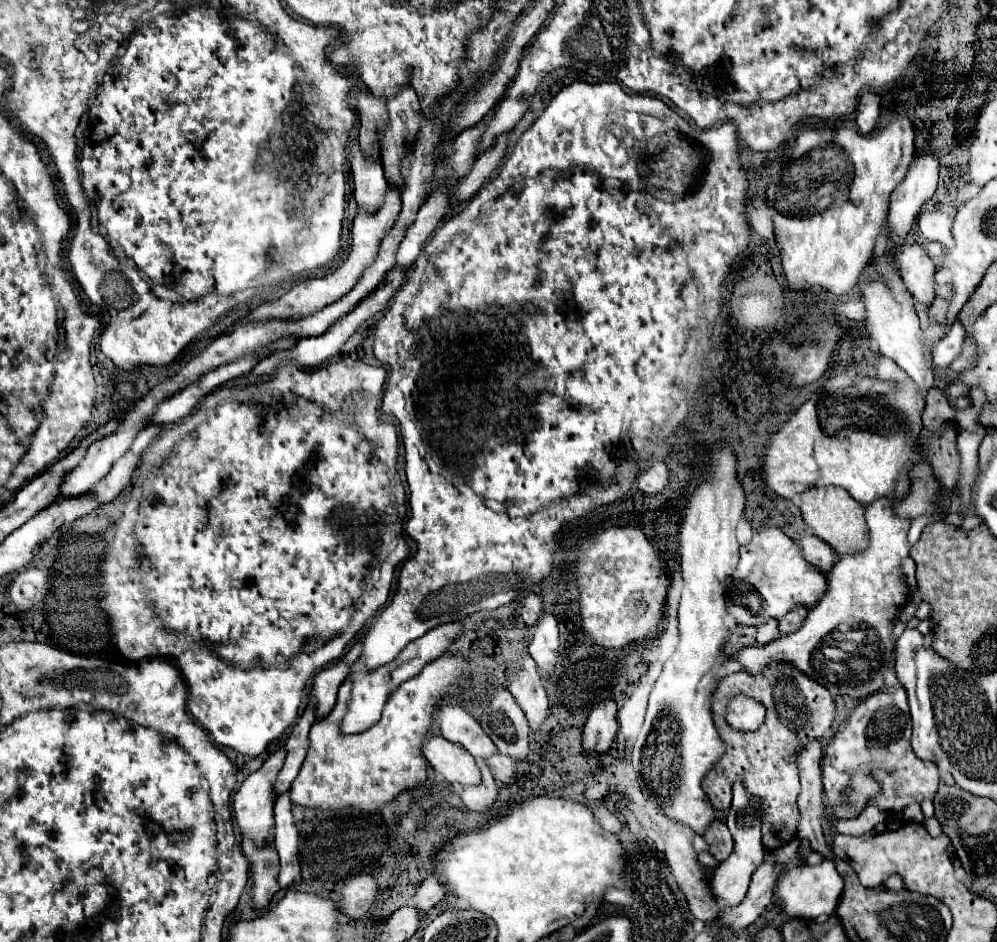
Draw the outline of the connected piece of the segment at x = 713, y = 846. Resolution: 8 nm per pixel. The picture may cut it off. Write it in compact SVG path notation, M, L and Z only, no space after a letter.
M714 820L708 830L704 832L704 838L706 842L710 844L708 846L708 852L718 860L718 862L724 862L730 852L732 852L732 846L734 846L734 840L730 836L730 830L726 828L726 824L722 820Z

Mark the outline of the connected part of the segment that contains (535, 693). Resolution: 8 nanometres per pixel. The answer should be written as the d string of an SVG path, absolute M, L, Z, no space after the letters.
M528 654L522 656L520 668L514 674L514 678L510 680L508 690L512 692L512 696L524 710L524 714L530 722L530 728L538 730L548 714L548 696L542 686L538 668L534 666L534 660Z

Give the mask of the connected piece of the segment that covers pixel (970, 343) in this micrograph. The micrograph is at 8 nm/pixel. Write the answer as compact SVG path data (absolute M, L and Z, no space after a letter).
M967 338L963 345L962 354L950 364L950 368L956 370L956 372L962 372L962 370L966 370L966 368L972 368L972 366L977 363L977 358L978 354L974 340Z

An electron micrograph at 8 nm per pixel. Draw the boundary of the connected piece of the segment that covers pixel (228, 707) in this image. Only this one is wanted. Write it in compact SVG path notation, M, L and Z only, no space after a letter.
M340 358L322 368L298 368L294 364L280 364L276 374L271 377L273 387L264 386L264 384L218 387L200 400L197 406L199 409L194 410L193 415L188 415L185 423L165 426L155 439L158 441L153 441L147 447L151 449L143 452L140 461L143 465L140 465L138 470L145 472L141 474L141 479L144 476L144 482L140 479L140 484L133 485L134 489L128 495L124 514L114 534L116 550L100 560L100 572L98 572L100 608L106 612L110 620L114 640L122 656L126 656L128 660L142 660L142 658L170 660L171 658L171 663L178 666L184 682L190 686L190 702L188 702L190 716L208 732L208 736L216 744L234 748L244 756L252 756L252 758L260 756L268 748L268 744L276 740L296 720L302 704L302 688L306 688L308 680L320 668L340 658L347 644L363 629L369 618L379 607L385 605L396 566L410 556L408 542L403 537L405 531L400 525L402 520L398 518L398 510L396 510L396 507L399 509L406 507L405 491L396 467L398 434L390 422L380 420L380 398L382 398L384 380L386 380L386 370L382 366L370 366L370 364L364 364L362 360Z

